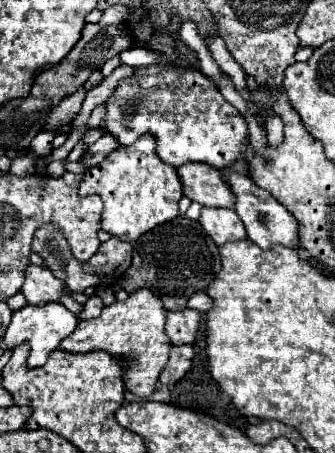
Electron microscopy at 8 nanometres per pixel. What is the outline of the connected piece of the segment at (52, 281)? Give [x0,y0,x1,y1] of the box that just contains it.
[20,264,70,304]

